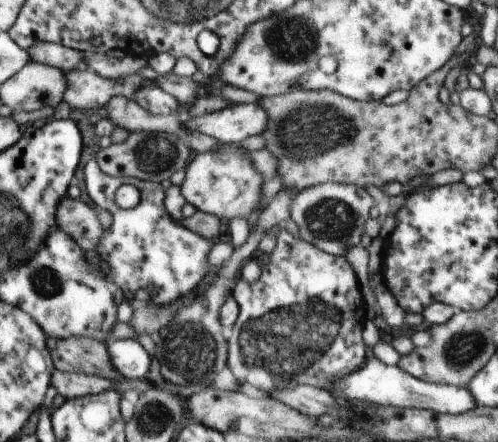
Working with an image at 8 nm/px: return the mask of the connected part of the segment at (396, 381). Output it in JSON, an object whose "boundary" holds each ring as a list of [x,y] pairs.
{"boundary":[[[370,352],[367,356],[367,363],[363,363],[363,367],[359,367],[357,371],[352,371],[341,379],[335,379],[331,383],[329,393],[337,401],[341,401],[341,399],[345,399],[345,401],[367,401],[373,405],[429,410],[440,414],[455,415],[471,411],[477,407],[473,401],[473,395],[465,387],[415,379],[405,371],[401,371],[394,363],[389,365],[389,362],[384,364],[377,360]]]}

